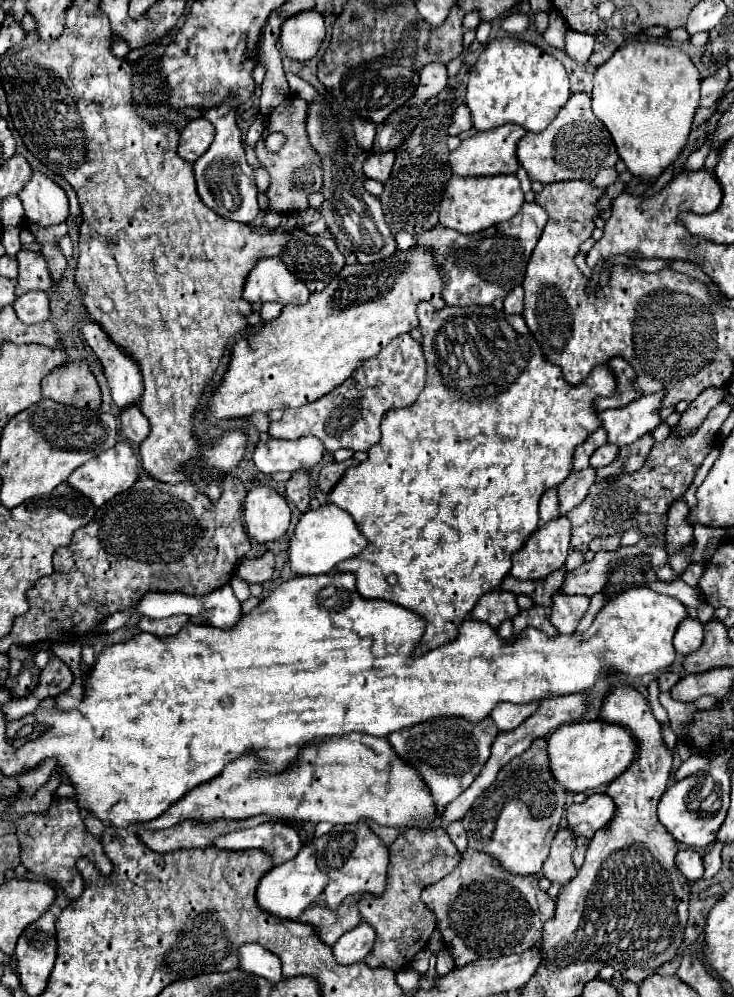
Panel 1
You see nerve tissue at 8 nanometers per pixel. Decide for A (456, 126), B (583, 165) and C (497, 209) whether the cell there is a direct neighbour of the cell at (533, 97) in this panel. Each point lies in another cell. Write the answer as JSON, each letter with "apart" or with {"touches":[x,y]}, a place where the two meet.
{"A":{"touches":[470,113]},"B":{"touches":[552,120]},"C":"apart"}

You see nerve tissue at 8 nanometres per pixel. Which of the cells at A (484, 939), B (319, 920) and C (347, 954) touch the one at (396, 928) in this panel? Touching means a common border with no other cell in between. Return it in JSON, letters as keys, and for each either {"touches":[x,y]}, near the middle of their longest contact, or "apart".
{"A":{"touches":[436,882]},"B":{"touches":[359,908]},"C":{"touches":[375,936]}}

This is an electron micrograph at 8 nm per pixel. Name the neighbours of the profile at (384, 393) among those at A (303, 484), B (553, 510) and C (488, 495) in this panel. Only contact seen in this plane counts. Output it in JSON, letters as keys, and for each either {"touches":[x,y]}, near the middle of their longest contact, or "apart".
{"A":"apart","B":"apart","C":{"touches":[408,404]}}

